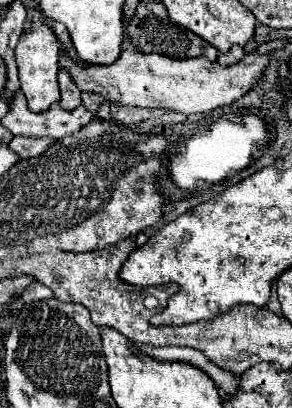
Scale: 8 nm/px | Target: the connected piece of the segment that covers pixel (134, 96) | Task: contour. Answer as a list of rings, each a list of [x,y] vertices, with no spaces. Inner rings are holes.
[[[61,52],[61,68],[67,68],[69,74],[73,76],[75,84],[79,90],[91,90],[101,96],[105,96],[109,102],[117,102],[121,106],[137,106],[137,108],[165,108],[173,112],[183,112],[183,114],[199,114],[199,112],[211,112],[219,106],[227,106],[241,98],[261,76],[263,68],[269,62],[269,54],[245,54],[239,62],[223,68],[217,62],[209,62],[207,58],[187,58],[187,60],[173,60],[167,56],[159,54],[141,54],[141,52],[123,52],[121,58],[115,64],[109,66],[95,66],[95,64],[75,64],[67,52]]]

